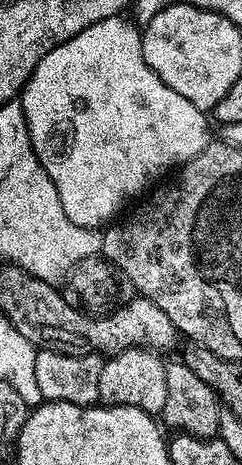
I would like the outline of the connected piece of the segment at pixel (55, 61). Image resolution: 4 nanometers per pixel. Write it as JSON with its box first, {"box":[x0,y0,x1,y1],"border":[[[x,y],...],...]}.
{"box":[19,16,211,227],"border":[[[125,16],[104,18],[87,28],[83,28],[83,32],[71,36],[71,40],[51,48],[51,52],[47,52],[43,56],[43,60],[39,60],[39,64],[33,70],[33,75],[25,81],[25,89],[19,95],[35,156],[41,167],[47,172],[47,176],[51,176],[51,180],[59,192],[59,200],[63,200],[63,210],[67,212],[67,216],[71,216],[71,220],[75,220],[75,224],[80,226],[104,227],[106,223],[116,219],[122,213],[121,205],[128,198],[133,198],[136,194],[141,193],[144,195],[158,181],[156,178],[160,174],[165,174],[169,169],[172,171],[174,168],[190,162],[195,155],[203,152],[211,141],[209,122],[205,119],[208,118],[206,111],[197,108],[191,100],[187,100],[187,96],[181,96],[179,92],[175,92],[175,88],[169,88],[160,76],[149,67],[147,60],[143,60],[141,30],[132,21],[130,22],[125,19]]]}

